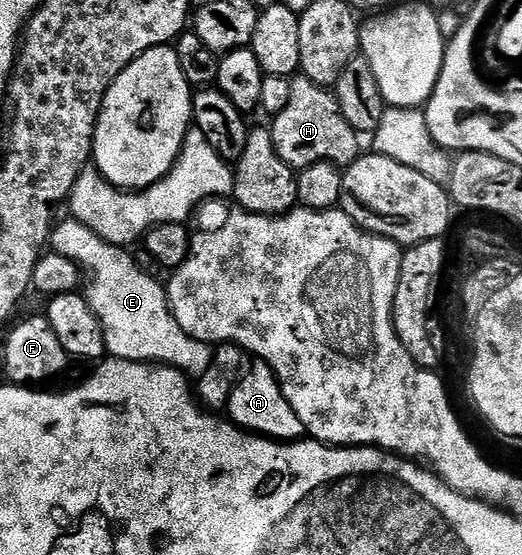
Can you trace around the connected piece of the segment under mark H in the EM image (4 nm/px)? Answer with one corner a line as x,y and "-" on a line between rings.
296,76
291,79
290,104
286,104
286,108
282,108
282,112
278,112
271,119
271,122
272,139
278,156
282,156
285,164
291,166
297,172
319,162
330,162
333,166
346,168
355,158
359,158
361,155
356,130
350,128
350,124
346,124
346,116
342,116
335,93
331,89
314,84
314,80
309,78

